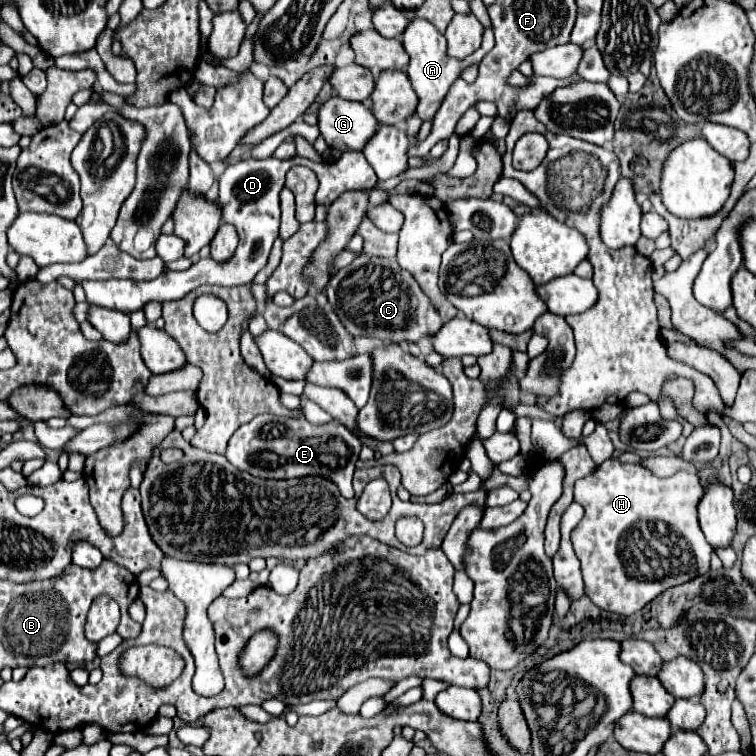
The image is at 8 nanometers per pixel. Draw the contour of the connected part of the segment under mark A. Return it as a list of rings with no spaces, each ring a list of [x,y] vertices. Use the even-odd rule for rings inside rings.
[[[415,18],[413,22],[409,22],[409,26],[407,26],[405,34],[403,34],[403,46],[405,46],[405,52],[411,56],[409,66],[407,66],[407,74],[409,74],[409,80],[413,84],[413,90],[419,96],[417,114],[421,116],[423,122],[427,122],[437,112],[437,106],[441,104],[441,98],[445,98],[445,94],[449,90],[449,84],[455,78],[461,76],[461,72],[467,68],[467,64],[473,64],[475,60],[483,59],[485,54],[495,46],[495,36],[492,30],[485,29],[481,48],[475,50],[471,56],[467,56],[463,60],[457,60],[457,58],[451,58],[447,54],[447,40],[445,40],[445,36],[439,34],[433,24],[429,24],[429,22],[421,20],[421,18]]]

